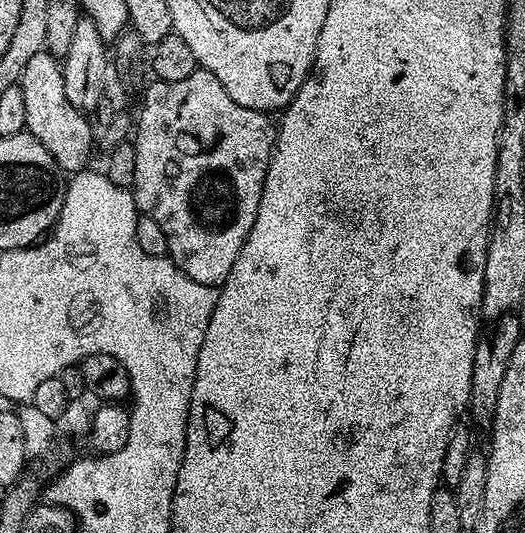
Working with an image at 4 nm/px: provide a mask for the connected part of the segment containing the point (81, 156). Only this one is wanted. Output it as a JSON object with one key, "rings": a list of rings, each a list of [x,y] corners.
{"rings":[[[42,51],[33,55],[26,63],[23,74],[18,81],[21,95],[25,95],[25,123],[26,132],[53,155],[64,174],[74,175],[88,168],[93,149],[93,133],[91,137],[92,122],[88,114],[82,109],[73,107],[69,98],[65,96],[63,86],[63,66],[52,53]]]}

